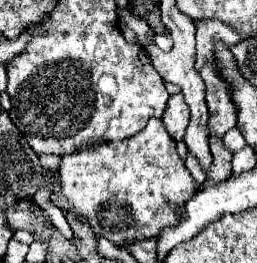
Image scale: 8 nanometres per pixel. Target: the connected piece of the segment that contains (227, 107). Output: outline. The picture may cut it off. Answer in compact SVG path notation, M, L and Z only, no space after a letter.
M206 64L200 70L200 76L206 84L206 104L210 110L208 118L208 134L222 136L232 126L236 126L236 108L230 100L230 92L226 84L222 84L216 64Z

